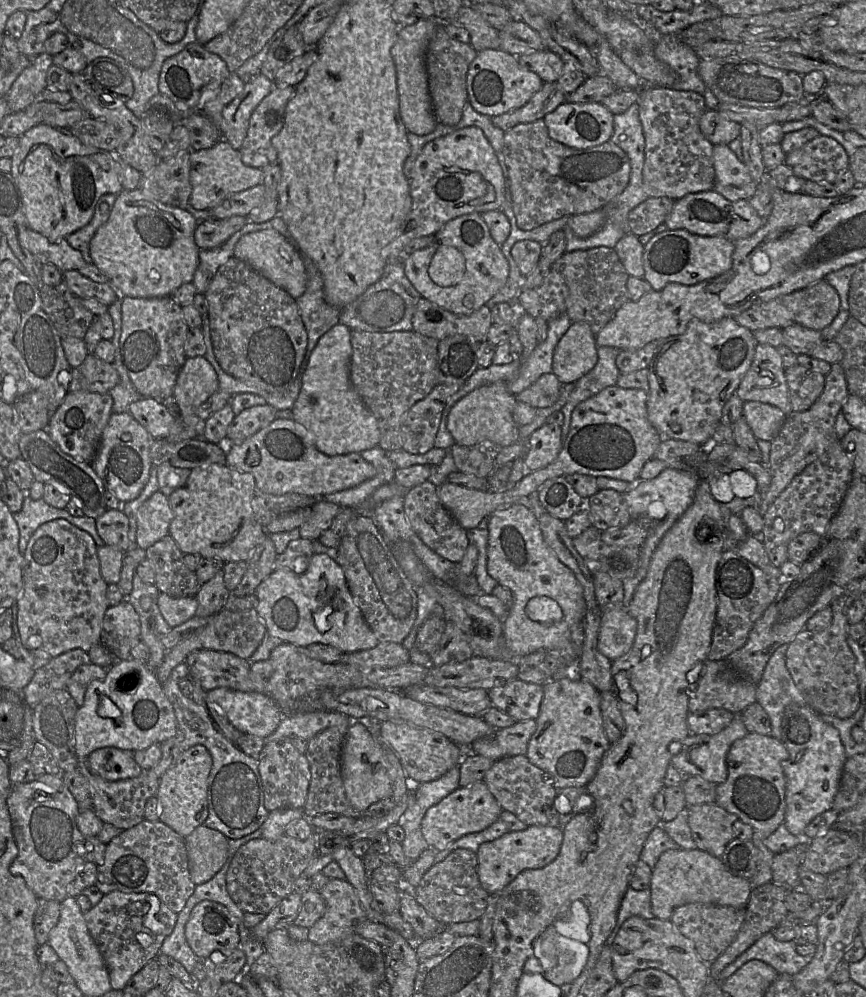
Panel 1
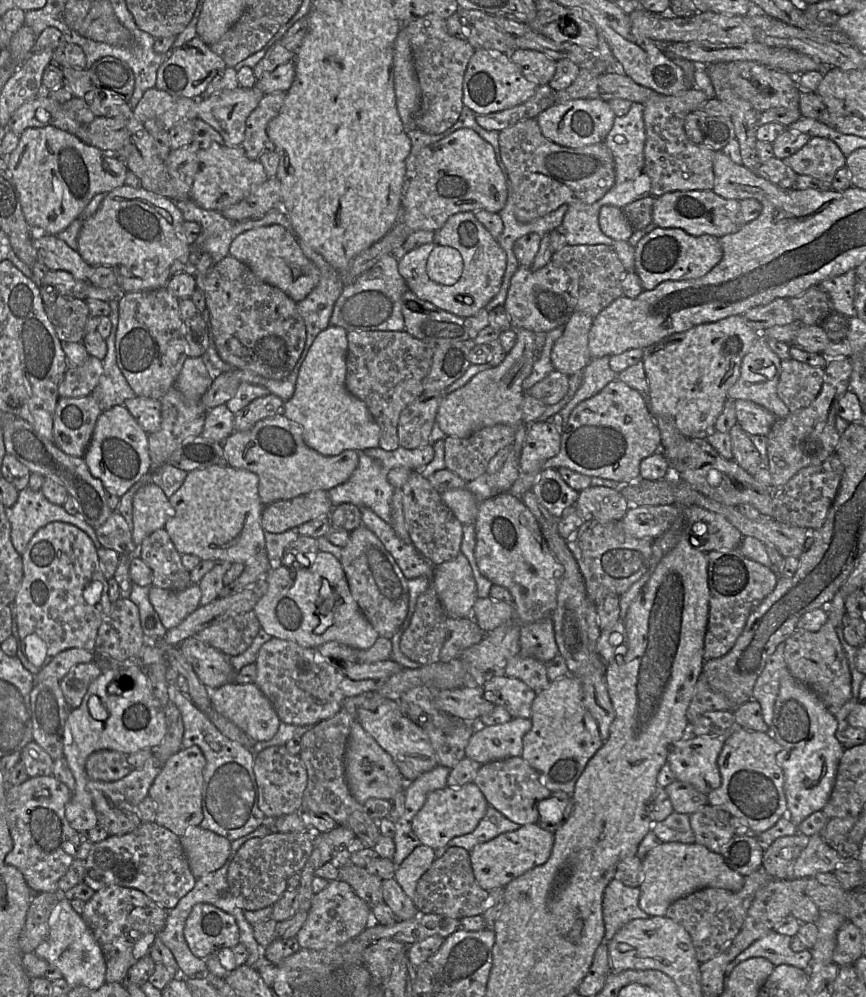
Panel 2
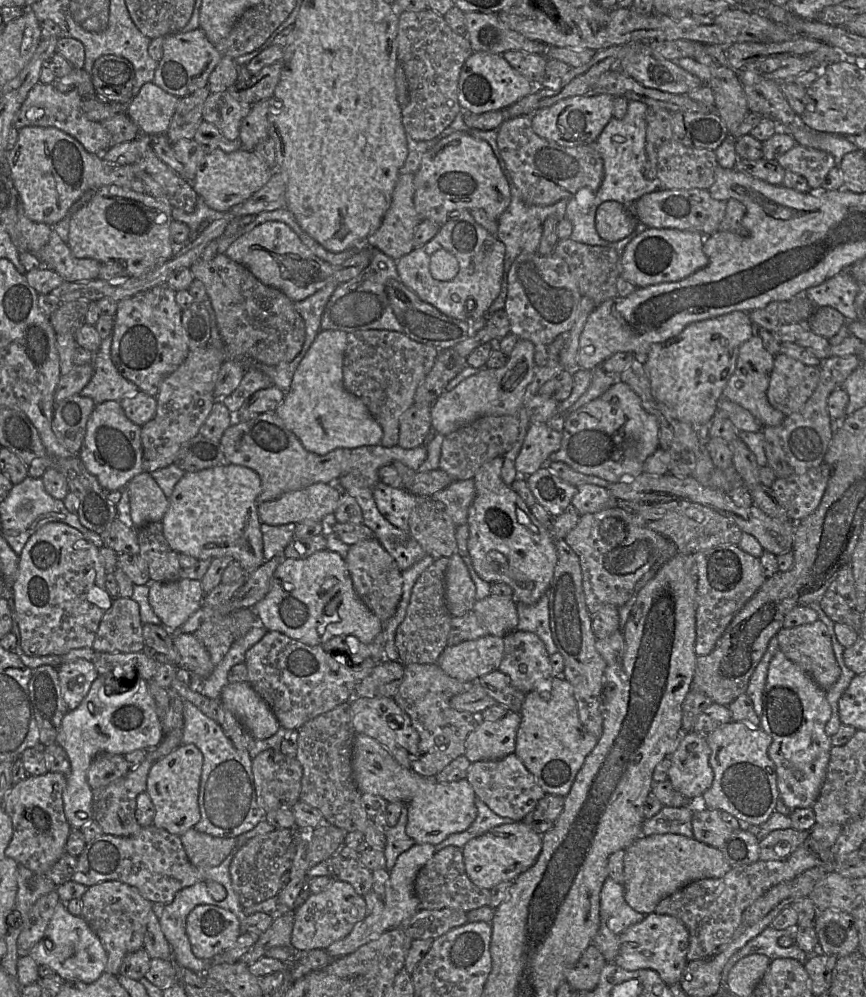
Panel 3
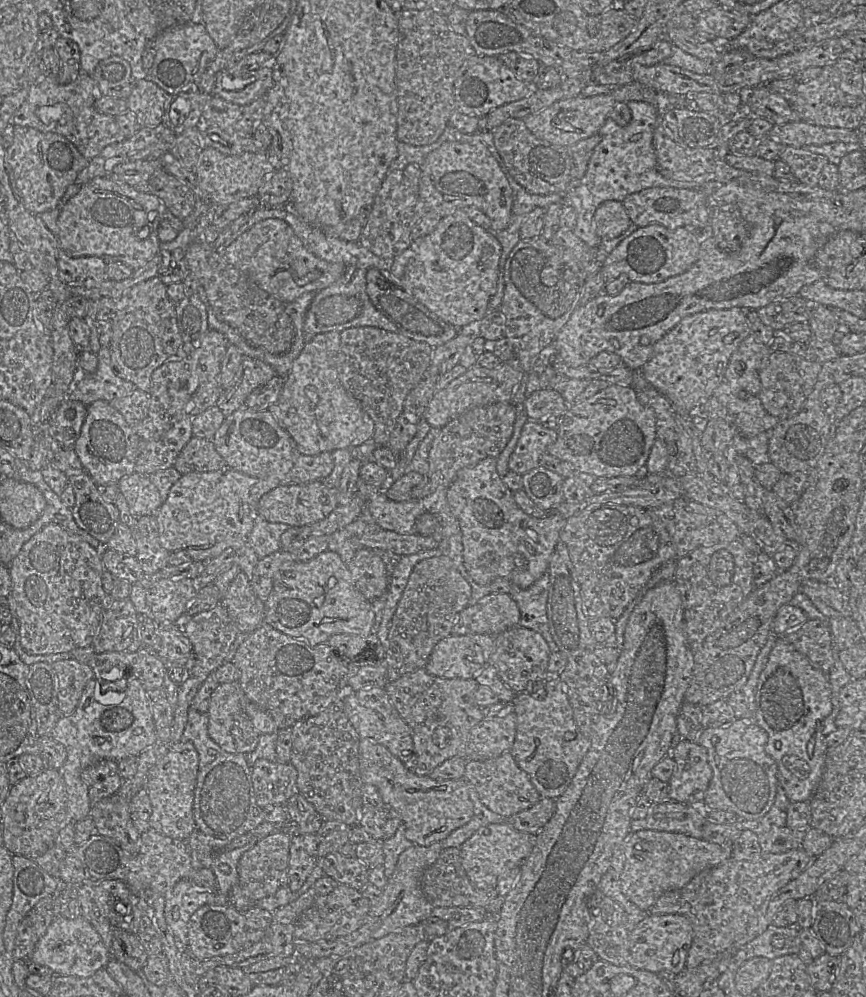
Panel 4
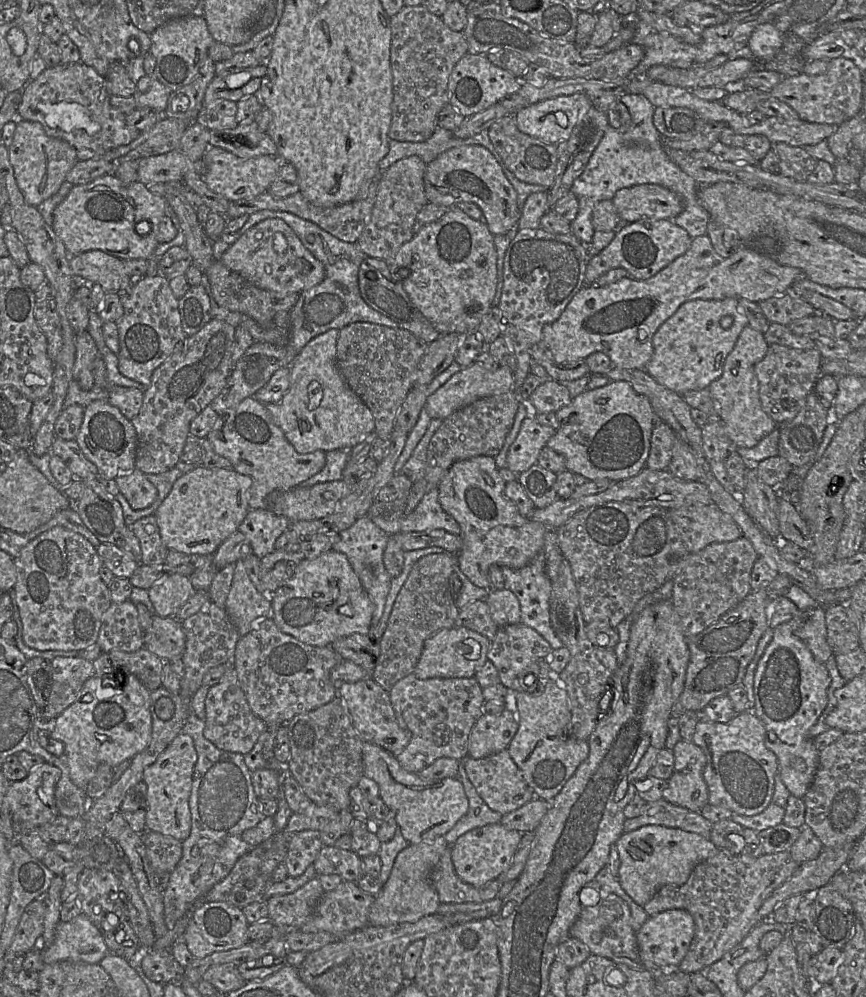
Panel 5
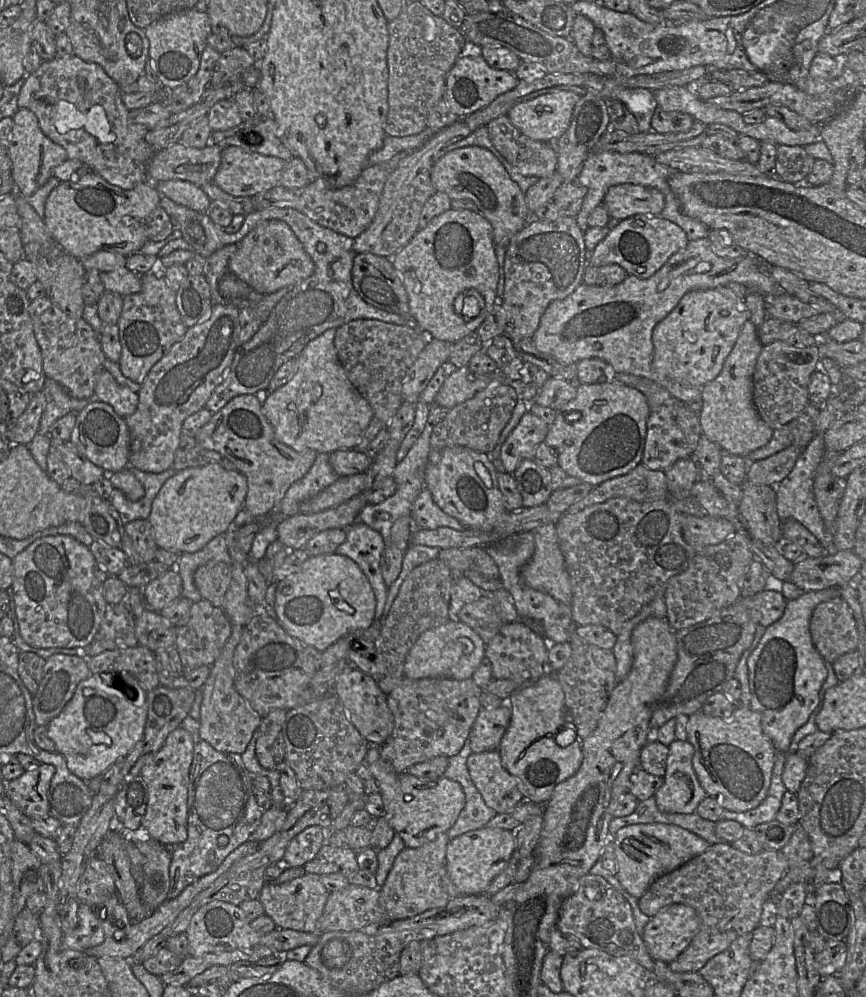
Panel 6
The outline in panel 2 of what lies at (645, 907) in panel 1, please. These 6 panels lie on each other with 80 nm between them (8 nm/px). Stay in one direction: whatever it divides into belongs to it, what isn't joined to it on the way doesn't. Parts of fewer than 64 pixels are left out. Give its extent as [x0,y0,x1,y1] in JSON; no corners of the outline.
[603,879,650,943]

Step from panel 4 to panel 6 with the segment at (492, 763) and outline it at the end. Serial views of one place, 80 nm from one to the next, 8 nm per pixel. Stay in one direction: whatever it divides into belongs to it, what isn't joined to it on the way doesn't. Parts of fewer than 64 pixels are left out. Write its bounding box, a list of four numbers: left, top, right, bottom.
[466,750,525,814]

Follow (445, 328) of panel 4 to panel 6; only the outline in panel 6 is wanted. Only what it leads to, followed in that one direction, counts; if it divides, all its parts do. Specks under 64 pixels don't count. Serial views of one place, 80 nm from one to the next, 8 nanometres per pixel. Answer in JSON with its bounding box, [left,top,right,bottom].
[351,252,418,328]

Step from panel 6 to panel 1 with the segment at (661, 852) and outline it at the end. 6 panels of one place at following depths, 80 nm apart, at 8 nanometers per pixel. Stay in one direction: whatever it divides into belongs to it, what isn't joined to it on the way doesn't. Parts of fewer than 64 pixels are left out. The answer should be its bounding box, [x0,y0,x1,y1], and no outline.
[649,848,751,920]

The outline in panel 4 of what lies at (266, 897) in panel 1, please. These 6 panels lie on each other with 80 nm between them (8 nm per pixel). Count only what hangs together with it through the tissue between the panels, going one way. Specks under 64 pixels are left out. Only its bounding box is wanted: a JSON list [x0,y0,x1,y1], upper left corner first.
[237,830,291,900]

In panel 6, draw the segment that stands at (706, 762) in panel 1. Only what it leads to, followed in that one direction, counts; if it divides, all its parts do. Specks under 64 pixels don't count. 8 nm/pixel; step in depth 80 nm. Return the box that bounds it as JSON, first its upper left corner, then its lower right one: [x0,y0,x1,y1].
[654,740,707,814]

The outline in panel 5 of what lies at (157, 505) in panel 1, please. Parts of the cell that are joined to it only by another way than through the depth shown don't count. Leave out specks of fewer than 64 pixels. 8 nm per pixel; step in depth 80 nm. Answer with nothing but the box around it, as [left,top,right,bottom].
[115,469,157,510]

